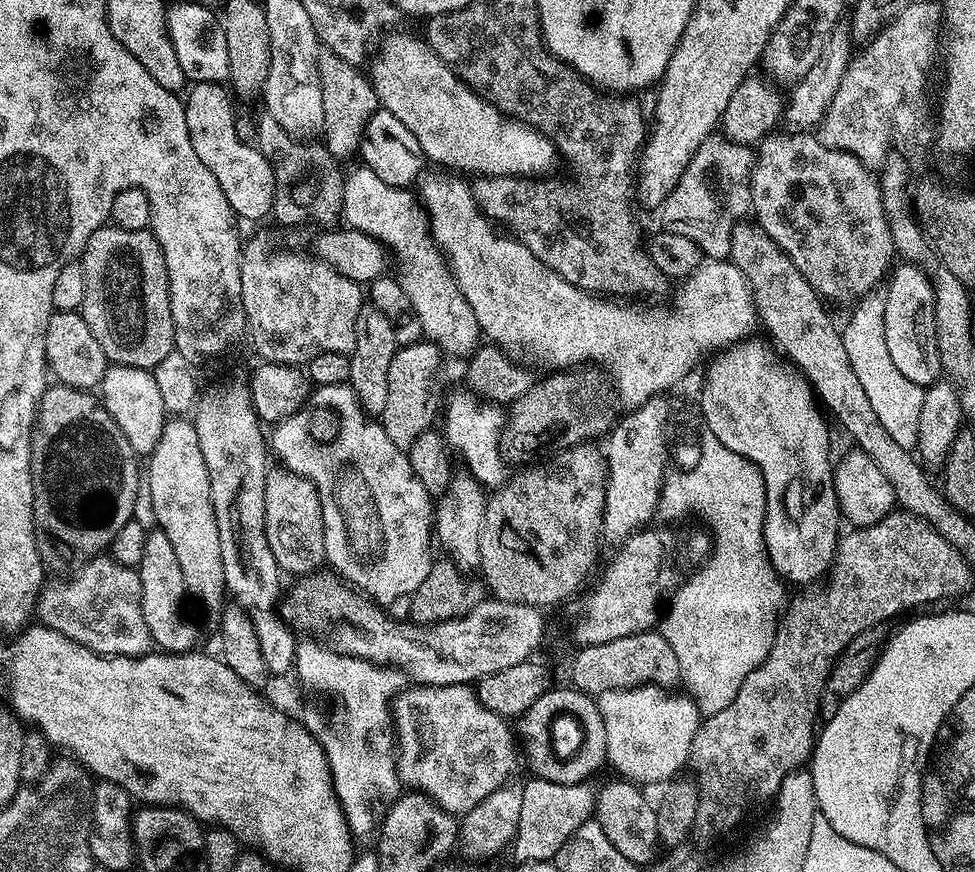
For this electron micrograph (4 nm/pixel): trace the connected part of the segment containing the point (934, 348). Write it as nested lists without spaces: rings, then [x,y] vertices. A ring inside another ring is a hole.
[[[907,262],[893,269],[884,292],[886,313],[883,316],[886,345],[895,369],[925,389],[941,379],[944,368],[936,338],[934,286],[931,277],[923,272],[919,265]]]

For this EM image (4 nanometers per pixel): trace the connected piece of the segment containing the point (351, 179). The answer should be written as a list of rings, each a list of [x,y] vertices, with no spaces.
[[[358,164],[350,174],[348,172],[345,175],[343,210],[341,212],[343,221],[347,227],[369,234],[394,255],[395,261],[397,258],[400,270],[400,272],[398,271],[400,285],[405,293],[409,295],[410,302],[413,303],[414,310],[417,311],[425,339],[438,345],[445,357],[471,357],[480,344],[480,331],[476,315],[474,315],[474,310],[472,310],[465,296],[462,295],[460,287],[457,286],[443,253],[432,240],[431,229],[427,222],[427,212],[425,212],[417,197],[410,193],[411,191],[407,189],[390,186],[368,167]]]

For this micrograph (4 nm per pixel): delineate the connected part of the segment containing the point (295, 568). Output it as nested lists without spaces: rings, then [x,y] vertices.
[[[291,470],[279,471],[269,471],[266,478],[266,542],[270,542],[270,550],[274,550],[281,573],[288,575],[289,572],[292,578],[299,578],[317,571],[325,563],[322,502],[313,480],[297,476]]]

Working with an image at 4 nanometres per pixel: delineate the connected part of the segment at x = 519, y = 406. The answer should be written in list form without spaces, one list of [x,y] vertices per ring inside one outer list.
[[[581,366],[579,368],[566,368],[563,370],[553,371],[551,374],[545,375],[548,376],[544,380],[544,384],[540,384],[540,382],[533,383],[532,387],[526,390],[526,394],[522,394],[522,398],[518,398],[517,400],[512,401],[510,405],[510,415],[506,420],[506,427],[504,429],[504,435],[502,437],[502,451],[504,453],[505,459],[512,460],[512,458],[516,458],[523,454],[523,452],[528,452],[532,448],[532,436],[556,436],[560,435],[561,445],[571,446],[573,444],[578,444],[581,442],[591,441],[592,436],[600,436],[603,437],[605,434],[611,432],[612,425],[616,423],[618,419],[618,411],[616,412],[616,408],[618,409],[618,397],[616,395],[615,388],[612,387],[612,381],[607,372],[604,371],[603,368],[599,366]]]

